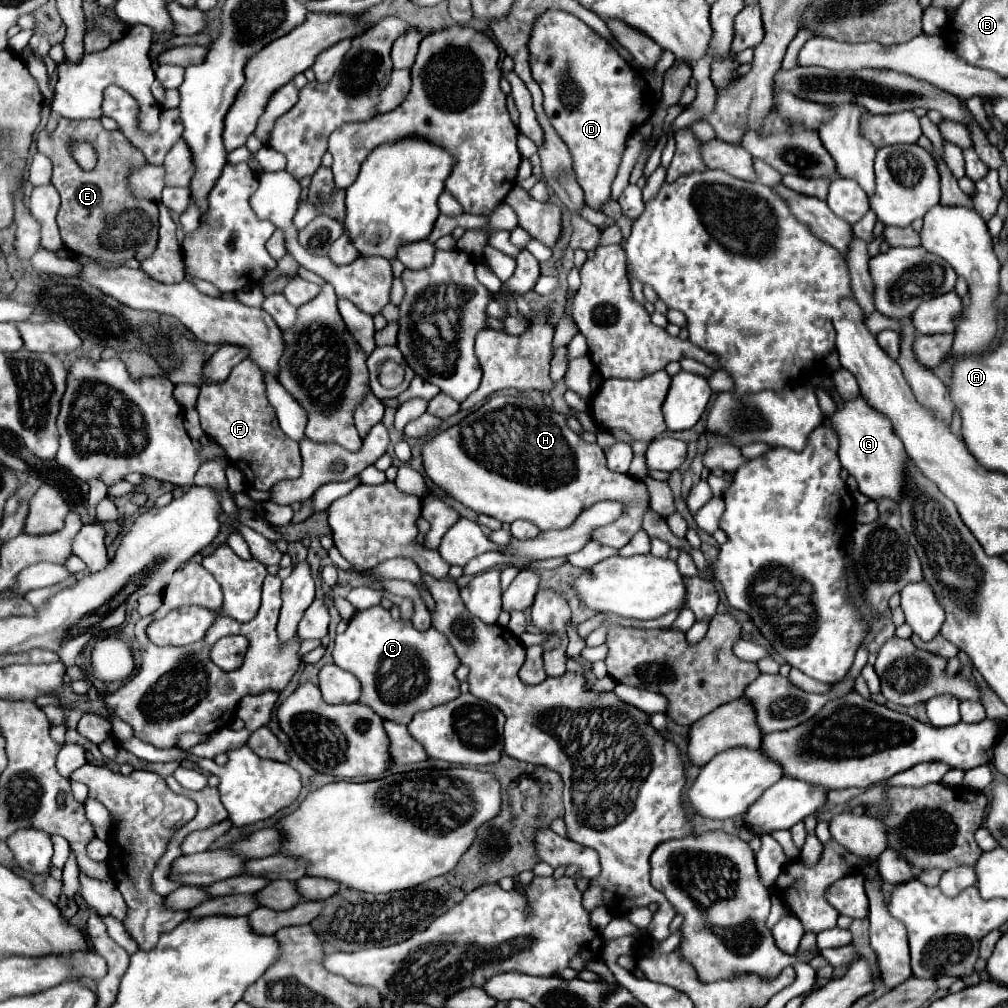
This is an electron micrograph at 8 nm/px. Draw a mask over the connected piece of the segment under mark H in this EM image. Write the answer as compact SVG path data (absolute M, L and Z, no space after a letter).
M496 395L488 399L478 411L470 413L466 417L466 433L464 433L464 421L460 425L450 427L448 431L440 431L434 435L432 441L428 441L422 449L422 461L426 475L448 495L452 495L456 501L464 503L466 507L490 515L502 523L512 523L516 519L526 519L534 523L540 531L562 531L572 527L576 517L592 507L598 501L620 501L624 505L622 515L612 521L610 525L604 525L592 532L591 539L622 549L636 531L642 529L644 513L650 507L650 493L646 485L630 475L614 473L606 467L606 457L602 453L600 445L590 445L582 441L568 425L566 417L560 413L550 413L542 405L536 405L528 397L506 397Z

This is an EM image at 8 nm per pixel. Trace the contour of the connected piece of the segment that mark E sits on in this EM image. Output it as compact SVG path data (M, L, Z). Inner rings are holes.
M88 119L80 123L60 121L54 133L48 135L46 131L42 131L36 143L38 143L38 151L46 155L54 165L52 185L58 189L60 199L62 199L62 205L58 211L58 227L60 227L60 237L64 241L64 247L68 247L76 255L86 255L86 257L108 261L108 263L128 261L128 259L142 261L154 251L154 245L158 243L158 205L154 201L132 195L130 185L128 185L128 175L134 169L140 169L146 165L146 157L142 155L138 147L134 147L120 131L106 131L98 119L94 121ZM70 141L94 141L96 143L100 151L100 159L92 171L84 171L78 167L76 161L72 161L70 151L68 151Z

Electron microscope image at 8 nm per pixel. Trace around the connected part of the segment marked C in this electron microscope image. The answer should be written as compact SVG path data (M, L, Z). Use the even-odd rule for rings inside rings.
M382 605L356 611L344 635L336 637L334 663L354 673L362 683L362 703L370 705L382 719L406 725L418 711L444 705L460 695L454 671L460 659L446 637L432 631L416 631L406 619L392 619Z

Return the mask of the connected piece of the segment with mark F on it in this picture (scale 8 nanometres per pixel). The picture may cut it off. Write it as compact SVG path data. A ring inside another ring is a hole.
M250 359L238 363L224 383L204 385L198 397L200 423L208 437L224 447L232 465L236 465L246 481L260 491L270 491L284 479L296 479L302 469L299 444L286 437L274 417L274 409L266 401L266 385L262 371ZM290 443L296 447L290 451Z

